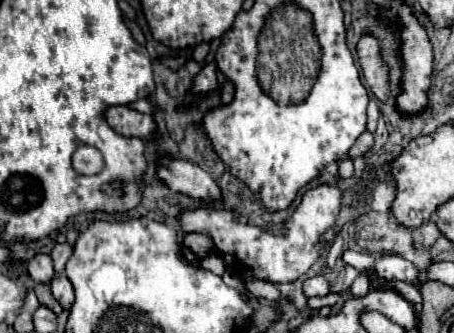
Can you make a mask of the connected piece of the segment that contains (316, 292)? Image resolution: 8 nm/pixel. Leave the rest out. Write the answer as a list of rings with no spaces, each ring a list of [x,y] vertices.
[[[324,276],[306,278],[302,284],[302,292],[304,292],[304,296],[326,296],[328,294],[328,282],[324,280]]]

